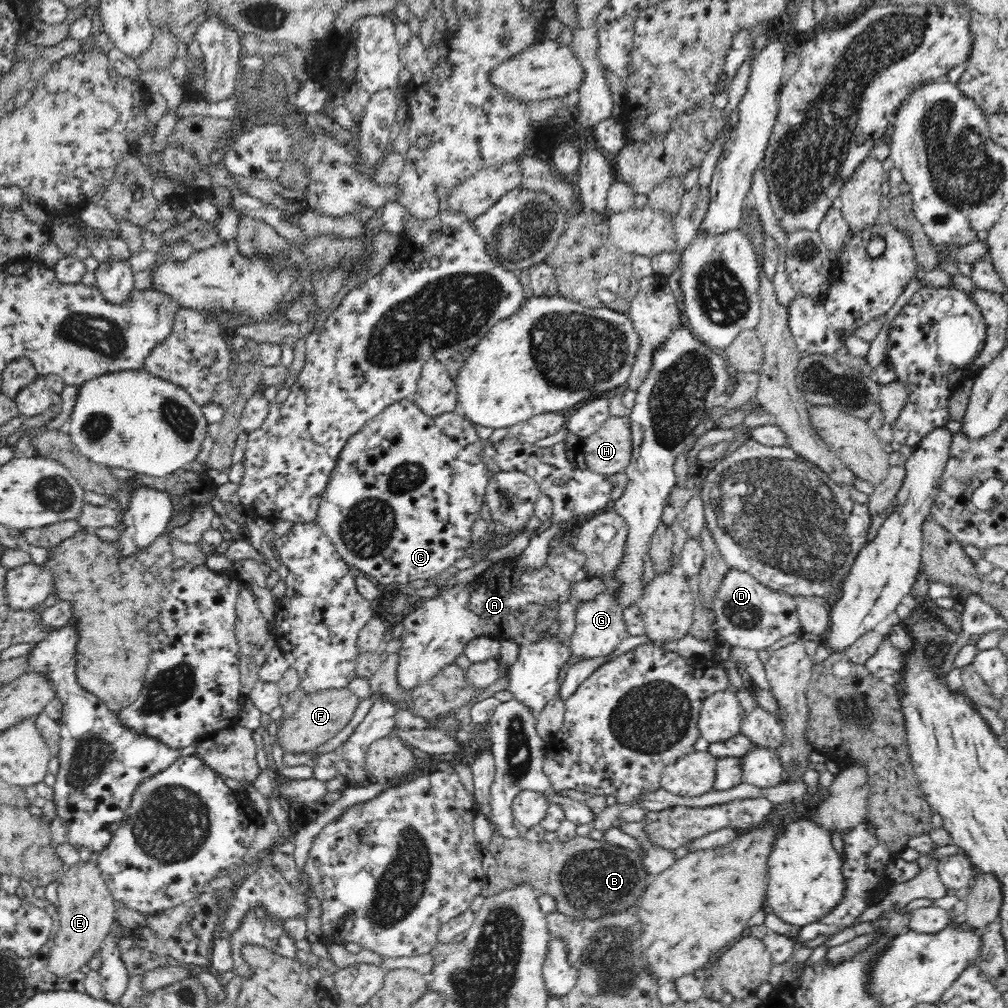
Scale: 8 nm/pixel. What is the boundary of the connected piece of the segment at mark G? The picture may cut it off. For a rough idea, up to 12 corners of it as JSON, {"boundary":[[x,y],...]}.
{"boundary":[[612,589],[580,604],[570,654],[613,654],[628,631]]}

